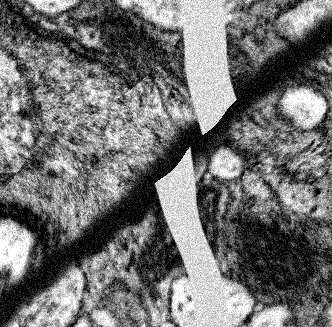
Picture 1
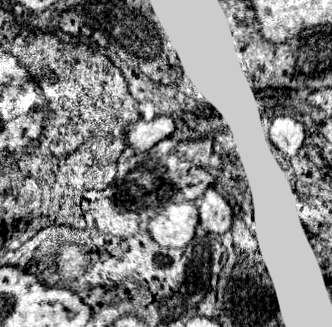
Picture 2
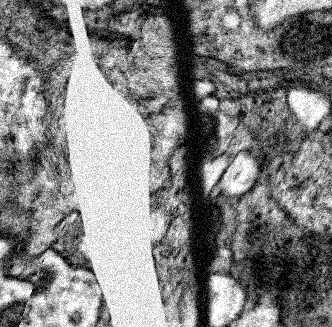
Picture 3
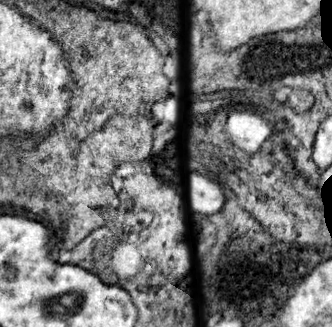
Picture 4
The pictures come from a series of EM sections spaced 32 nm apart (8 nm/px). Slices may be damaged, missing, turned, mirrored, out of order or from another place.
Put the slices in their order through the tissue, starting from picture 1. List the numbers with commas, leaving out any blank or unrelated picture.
1, 2, 4, 3

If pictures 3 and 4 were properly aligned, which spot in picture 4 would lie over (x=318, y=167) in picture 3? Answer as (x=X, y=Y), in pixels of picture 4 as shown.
(x=276, y=180)

